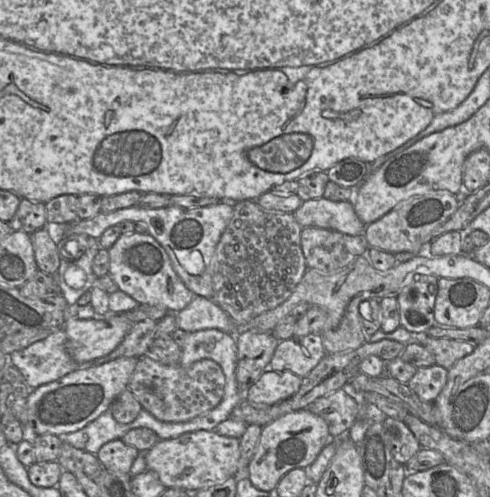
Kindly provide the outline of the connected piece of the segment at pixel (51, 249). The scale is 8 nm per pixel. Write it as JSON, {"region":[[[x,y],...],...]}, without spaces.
{"region":[[[47,223],[31,234],[37,267],[42,272],[55,275],[61,258],[57,252],[57,237],[64,237],[64,227],[69,223]]]}

